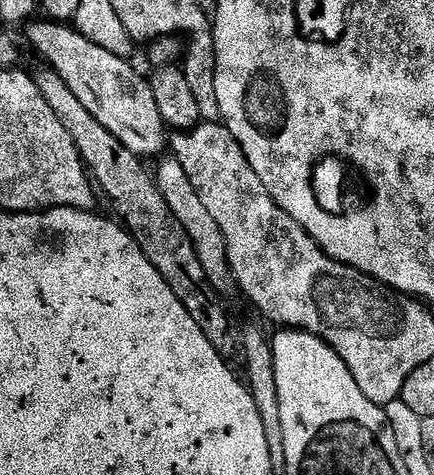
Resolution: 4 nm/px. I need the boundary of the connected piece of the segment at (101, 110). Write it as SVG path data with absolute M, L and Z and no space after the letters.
M49 19L38 20L31 20L25 26L31 47L68 84L83 107L137 157L159 156L168 141L168 128L158 111L149 80L142 77L127 58L97 47L73 26Z

